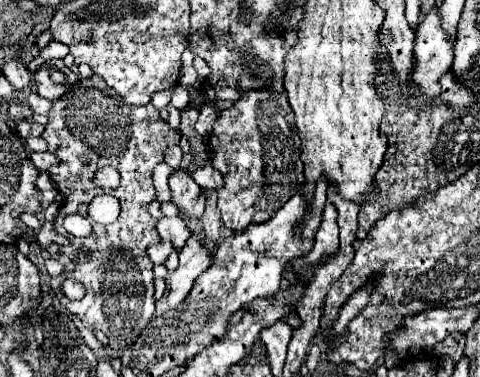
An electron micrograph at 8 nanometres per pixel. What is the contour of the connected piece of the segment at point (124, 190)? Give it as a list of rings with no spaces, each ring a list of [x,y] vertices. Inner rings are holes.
[[[92,74],[90,78],[80,78],[62,98],[52,102],[42,136],[48,142],[48,152],[60,158],[60,164],[50,166],[48,170],[52,182],[64,198],[60,214],[54,220],[54,228],[58,234],[70,238],[68,246],[52,244],[48,246],[48,252],[62,266],[66,266],[70,258],[78,258],[72,272],[52,276],[50,288],[72,316],[96,330],[102,330],[110,340],[108,346],[126,348],[134,344],[140,330],[154,318],[154,264],[146,252],[150,244],[160,240],[156,220],[148,212],[148,204],[156,198],[152,170],[164,162],[164,152],[180,142],[180,132],[170,130],[152,104],[148,104],[146,110],[128,106],[112,86],[108,86],[98,74]],[[102,166],[114,166],[122,172],[120,186],[108,192],[120,200],[120,216],[108,226],[94,224],[92,234],[86,238],[74,238],[62,228],[62,220],[66,214],[86,216],[86,206],[92,198],[106,194],[106,190],[92,184],[94,172]],[[64,278],[74,278],[86,286],[86,296],[80,302],[68,300],[60,292],[60,282]]]

